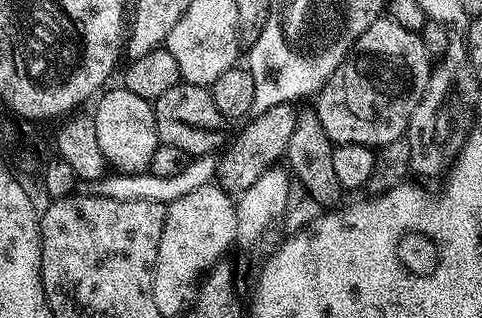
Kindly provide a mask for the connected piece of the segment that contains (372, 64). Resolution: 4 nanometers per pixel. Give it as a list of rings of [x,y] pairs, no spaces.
[[[390,18],[373,21],[369,30],[357,38],[341,67],[323,83],[317,93],[319,101],[313,104],[313,110],[319,116],[321,126],[332,145],[360,144],[378,150],[389,142],[404,139],[411,115],[415,113],[416,106],[429,86],[432,67],[433,58],[425,50],[425,42],[420,33],[405,30],[405,26],[397,26],[397,22]]]

